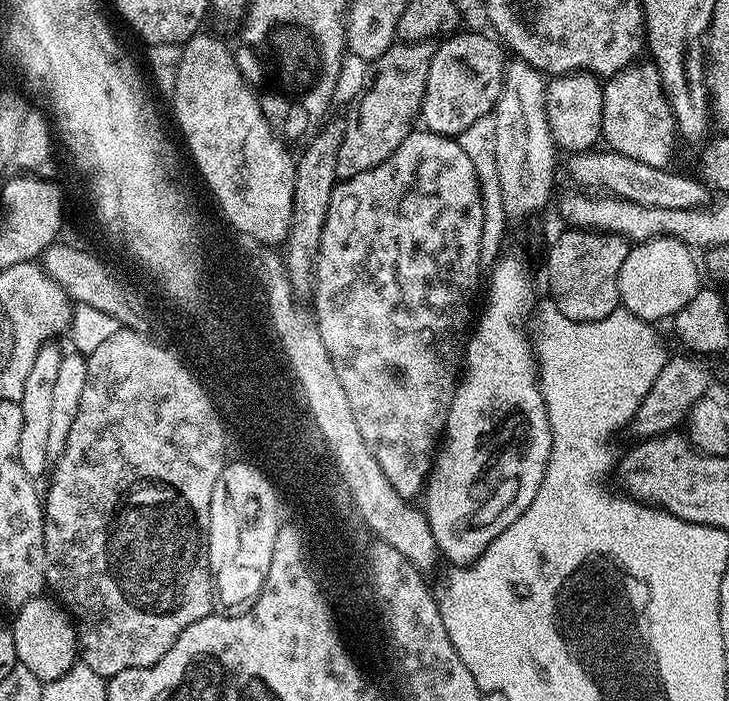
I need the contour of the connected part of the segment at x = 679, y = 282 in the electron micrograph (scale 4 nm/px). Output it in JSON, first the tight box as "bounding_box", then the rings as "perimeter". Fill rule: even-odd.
{"bounding_box":[619,236,702,322],"perimeter":[[[672,236],[650,239],[629,249],[619,270],[621,307],[638,318],[656,316],[660,322],[671,319],[702,289],[702,272],[695,253]]]}

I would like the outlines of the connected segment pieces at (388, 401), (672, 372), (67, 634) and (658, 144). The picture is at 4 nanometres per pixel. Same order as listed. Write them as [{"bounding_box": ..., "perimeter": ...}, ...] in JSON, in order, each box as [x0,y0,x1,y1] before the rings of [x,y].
[{"bounding_box":[314,130,483,501],"perimeter":[[[414,130],[408,135],[406,142],[402,142],[402,146],[398,146],[398,150],[394,150],[394,154],[386,158],[386,162],[374,166],[374,170],[362,170],[362,174],[354,174],[354,178],[349,180],[340,180],[332,192],[332,205],[326,216],[326,226],[320,239],[320,253],[316,259],[314,317],[363,437],[391,485],[406,501],[415,501],[425,491],[434,457],[442,440],[450,404],[462,375],[466,341],[474,320],[472,299],[475,298],[476,287],[480,284],[483,222],[483,194],[480,192],[480,179],[474,170],[474,162],[470,162],[466,150],[462,150],[459,139],[440,136],[427,130]]]},{"bounding_box":[632,354,712,439],"perimeter":[[[688,354],[684,355],[686,356],[669,357],[665,361],[661,373],[655,378],[654,385],[647,391],[646,398],[642,400],[642,404],[636,411],[632,430],[635,430],[639,439],[648,439],[675,431],[684,421],[687,421],[692,407],[709,395],[708,383],[711,382],[712,376],[708,373],[707,366],[703,364],[705,361]]]},{"bounding_box":[10,594,78,682],"perimeter":[[[44,594],[36,596],[18,609],[15,616],[16,621],[11,621],[10,627],[16,658],[28,667],[30,674],[34,674],[42,682],[57,680],[78,663],[75,623],[55,599]]]},{"bounding_box":[602,62,678,168],"perimeter":[[[651,62],[629,64],[603,81],[602,140],[611,151],[655,168],[669,167],[672,147],[678,144],[676,119],[662,88],[662,78]]]}]

